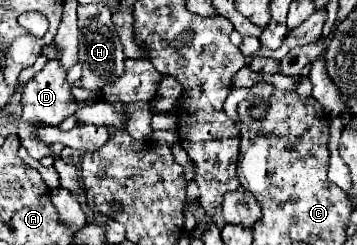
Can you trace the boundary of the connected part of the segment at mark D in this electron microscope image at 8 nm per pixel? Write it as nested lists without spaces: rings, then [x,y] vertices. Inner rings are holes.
[[[49,60],[45,64],[45,68],[41,72],[37,72],[25,86],[23,90],[23,98],[21,98],[21,106],[23,106],[23,114],[21,114],[21,120],[19,120],[19,138],[21,138],[21,144],[27,148],[27,152],[41,160],[45,156],[53,156],[55,160],[59,160],[61,156],[59,154],[53,154],[49,150],[47,144],[43,144],[39,138],[37,138],[37,126],[41,124],[47,125],[59,125],[67,116],[75,114],[77,110],[77,104],[75,104],[75,98],[71,94],[71,86],[67,84],[67,70],[63,68],[63,64],[59,60]]]

